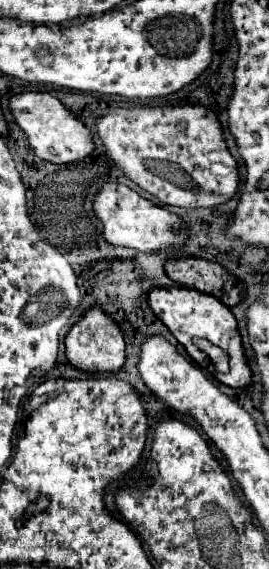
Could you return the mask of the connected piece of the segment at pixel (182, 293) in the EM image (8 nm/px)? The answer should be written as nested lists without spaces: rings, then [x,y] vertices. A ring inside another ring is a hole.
[[[155,288],[149,292],[149,306],[153,310],[153,314],[171,330],[171,334],[185,346],[187,354],[203,368],[209,370],[213,376],[219,378],[219,374],[213,370],[213,364],[209,360],[209,356],[199,350],[193,342],[193,338],[205,338],[211,344],[223,348],[229,354],[229,374],[221,374],[219,382],[223,382],[225,386],[231,388],[249,388],[253,382],[253,374],[249,368],[249,362],[245,358],[245,350],[243,350],[243,342],[241,342],[241,334],[237,330],[237,320],[233,316],[233,312],[219,302],[215,296],[207,296],[203,292],[191,290],[191,288]]]

